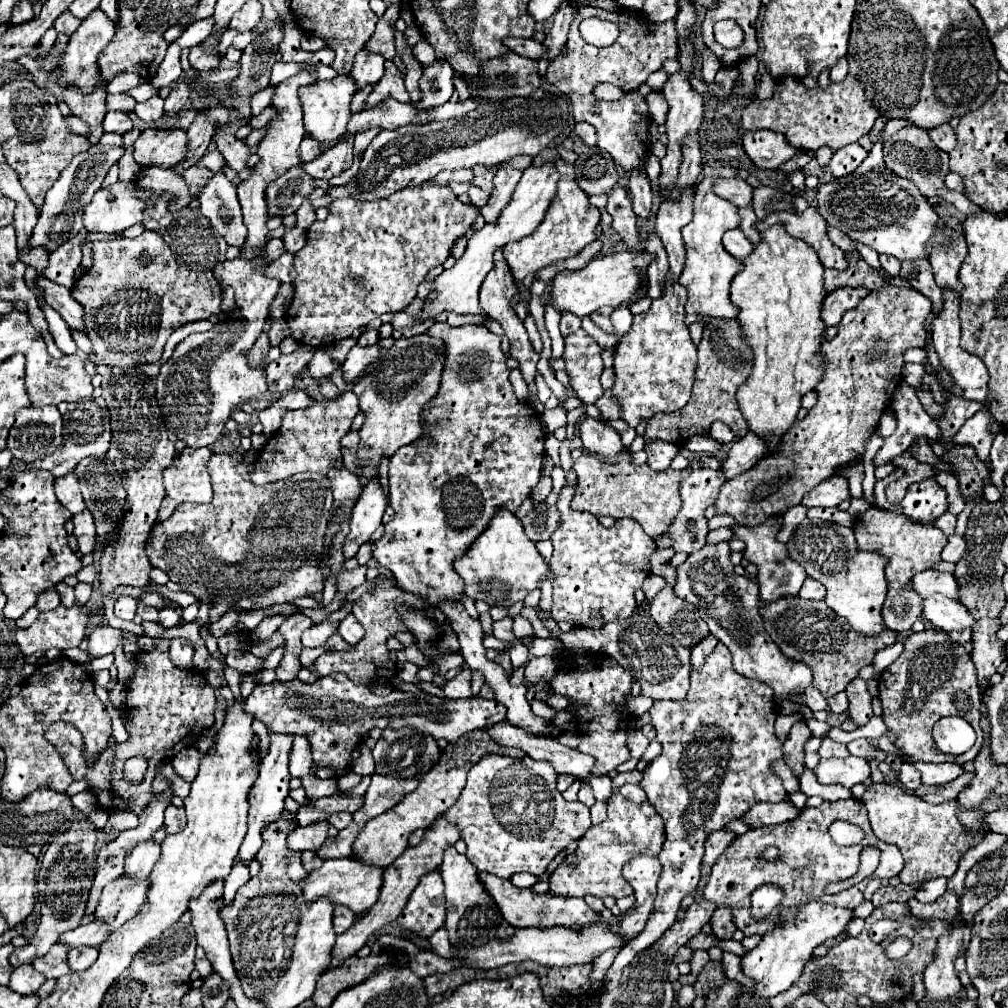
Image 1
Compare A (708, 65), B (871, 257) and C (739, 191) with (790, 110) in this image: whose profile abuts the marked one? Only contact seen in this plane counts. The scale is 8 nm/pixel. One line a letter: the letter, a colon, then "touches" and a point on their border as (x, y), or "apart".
A: apart
B: apart
C: apart

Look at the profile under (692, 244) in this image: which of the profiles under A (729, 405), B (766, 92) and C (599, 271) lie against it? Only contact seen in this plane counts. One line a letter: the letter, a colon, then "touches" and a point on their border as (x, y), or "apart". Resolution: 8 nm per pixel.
A: touches (723, 317)
B: apart
C: apart

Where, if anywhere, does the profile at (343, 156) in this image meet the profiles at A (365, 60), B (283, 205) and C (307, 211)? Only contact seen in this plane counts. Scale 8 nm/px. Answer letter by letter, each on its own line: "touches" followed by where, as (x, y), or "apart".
A: apart
B: touches (306, 172)
C: apart

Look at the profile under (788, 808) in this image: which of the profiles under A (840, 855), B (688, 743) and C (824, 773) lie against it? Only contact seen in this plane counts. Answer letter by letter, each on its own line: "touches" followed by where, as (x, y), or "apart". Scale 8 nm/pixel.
A: touches (777, 824)
B: touches (762, 801)
C: apart

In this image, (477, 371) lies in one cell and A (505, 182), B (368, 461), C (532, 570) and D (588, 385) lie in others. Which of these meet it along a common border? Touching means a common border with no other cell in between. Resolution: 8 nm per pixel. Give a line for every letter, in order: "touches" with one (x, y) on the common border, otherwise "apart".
A: apart
B: touches (432, 397)
C: touches (473, 542)
D: apart

